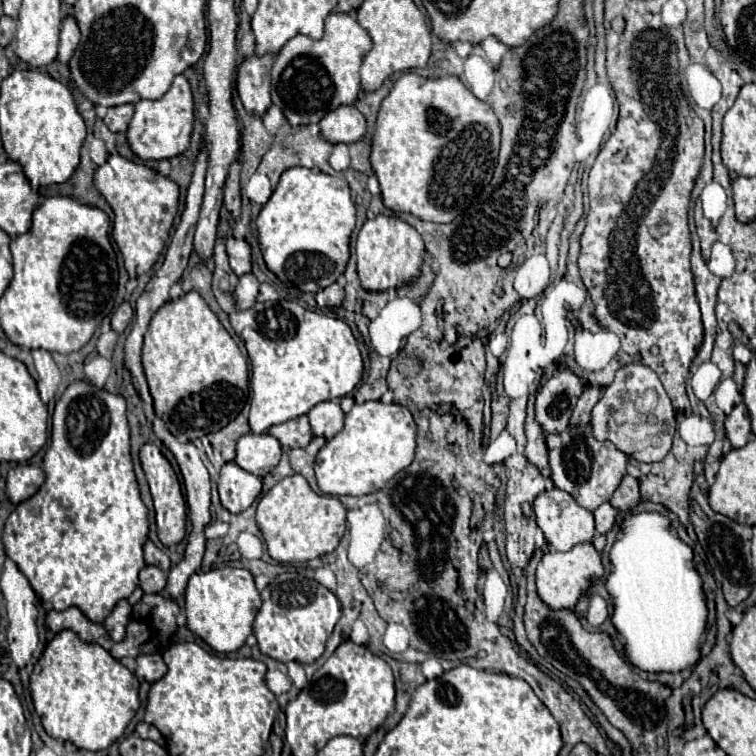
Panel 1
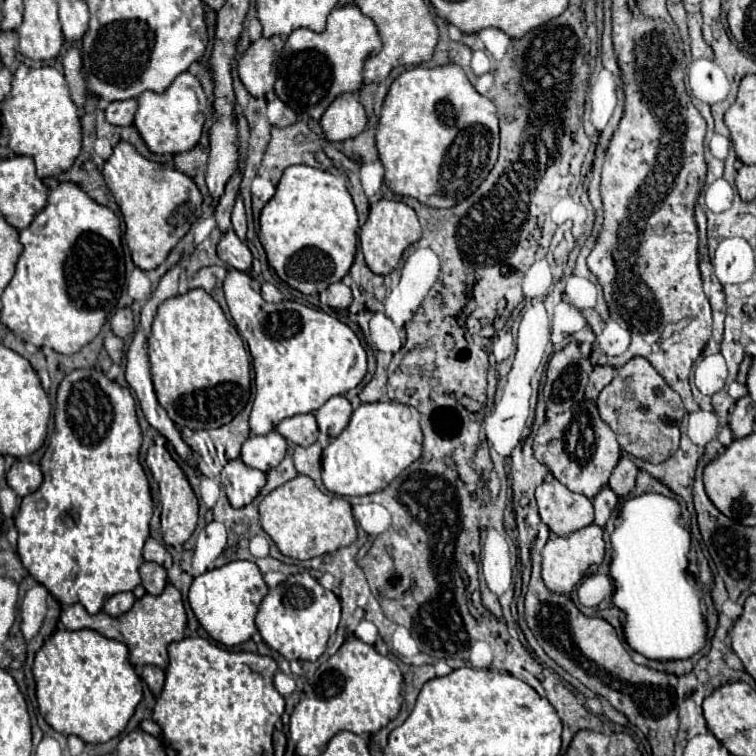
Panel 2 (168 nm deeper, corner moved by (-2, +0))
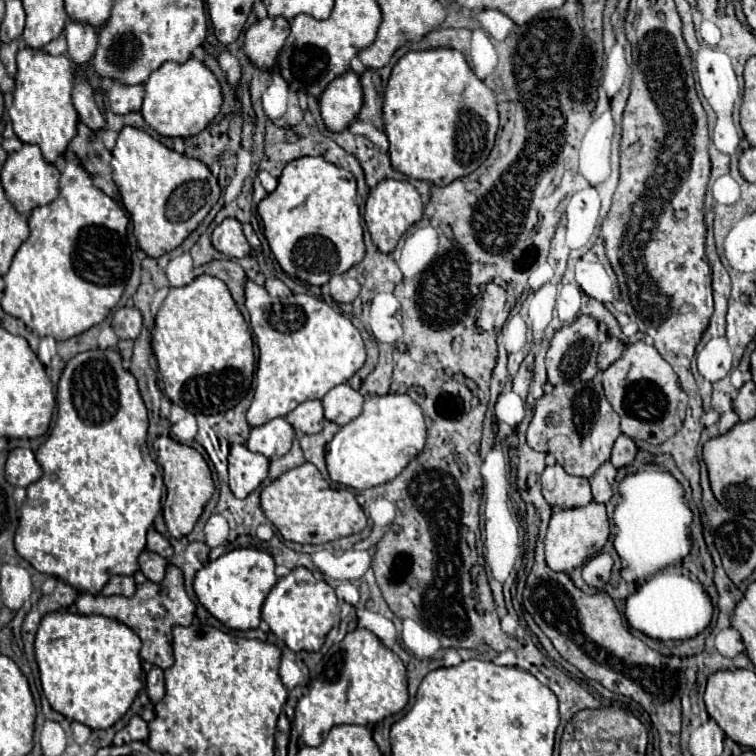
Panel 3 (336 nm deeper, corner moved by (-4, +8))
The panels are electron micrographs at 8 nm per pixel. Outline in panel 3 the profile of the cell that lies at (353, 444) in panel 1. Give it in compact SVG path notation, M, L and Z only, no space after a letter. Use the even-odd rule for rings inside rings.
M398 393L370 395L362 413L348 425L340 427L326 447L326 465L330 479L352 489L370 489L394 477L422 451L426 443L426 423L420 405Z

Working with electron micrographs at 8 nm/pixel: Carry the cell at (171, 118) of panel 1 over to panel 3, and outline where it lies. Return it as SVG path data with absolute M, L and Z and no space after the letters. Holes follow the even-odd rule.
M190 57L186 63L164 63L144 83L144 105L140 109L144 121L164 137L192 137L220 113L222 91L214 73Z

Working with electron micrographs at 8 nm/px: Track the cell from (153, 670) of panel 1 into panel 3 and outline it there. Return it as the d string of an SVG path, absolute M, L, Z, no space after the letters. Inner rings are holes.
M152 667L146 675L146 691L152 703L158 703L164 697L164 671L160 667Z

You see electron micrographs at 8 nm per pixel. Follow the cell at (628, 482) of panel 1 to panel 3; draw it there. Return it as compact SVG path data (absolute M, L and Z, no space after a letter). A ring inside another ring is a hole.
M620 435L614 443L614 449L612 449L612 459L610 463L616 467L616 469L622 469L622 467L628 467L632 465L632 461L636 459L636 453L638 453L638 447L636 443L626 437L626 435Z

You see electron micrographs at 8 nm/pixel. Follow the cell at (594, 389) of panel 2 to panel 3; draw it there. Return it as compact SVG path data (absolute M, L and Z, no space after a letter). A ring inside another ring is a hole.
M606 339L600 345L600 353L598 353L598 369L604 371L608 369L624 351L624 343L620 343L618 339Z

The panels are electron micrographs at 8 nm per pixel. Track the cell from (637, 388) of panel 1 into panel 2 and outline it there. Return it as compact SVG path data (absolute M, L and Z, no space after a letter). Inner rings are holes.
M634 357L618 369L612 383L598 395L598 411L602 421L614 429L626 453L650 463L662 463L678 451L680 421L684 417L682 399L644 357Z

